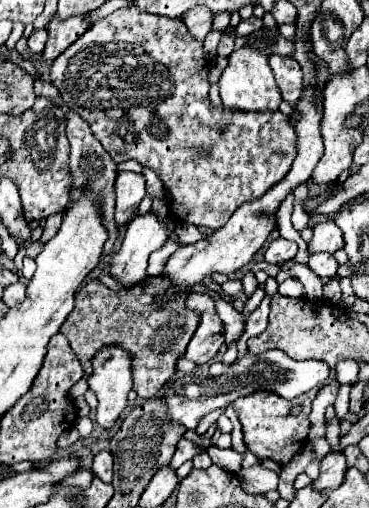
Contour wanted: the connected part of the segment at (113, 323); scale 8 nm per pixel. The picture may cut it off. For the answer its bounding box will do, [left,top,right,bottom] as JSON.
[60,277,200,399]

